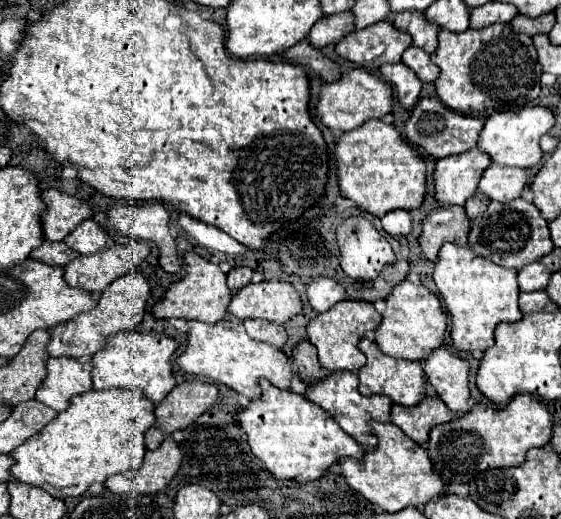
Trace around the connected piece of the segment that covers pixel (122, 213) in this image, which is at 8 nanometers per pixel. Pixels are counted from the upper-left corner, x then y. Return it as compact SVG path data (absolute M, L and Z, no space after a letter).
M119 204L109 210L109 222L121 234L155 242L159 248L159 264L165 272L181 270L183 260L177 252L177 242L169 232L169 210L163 204L139 208Z

